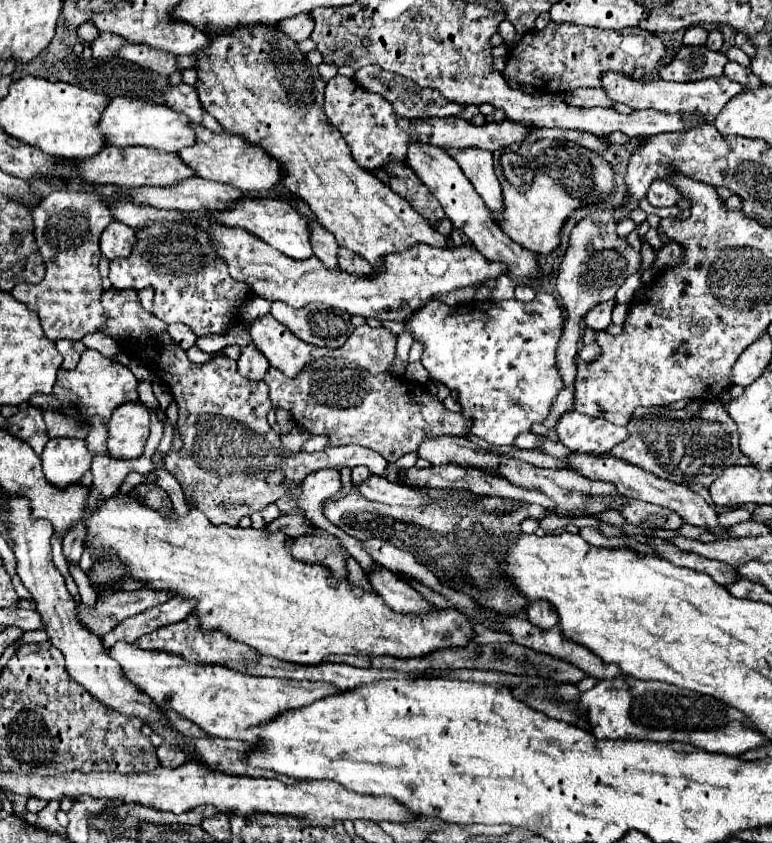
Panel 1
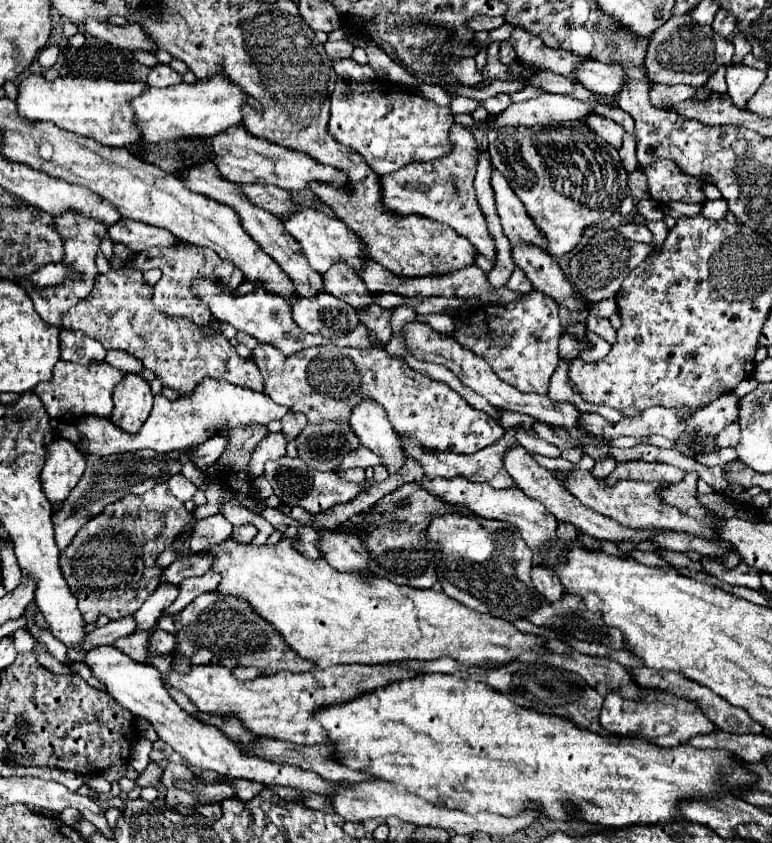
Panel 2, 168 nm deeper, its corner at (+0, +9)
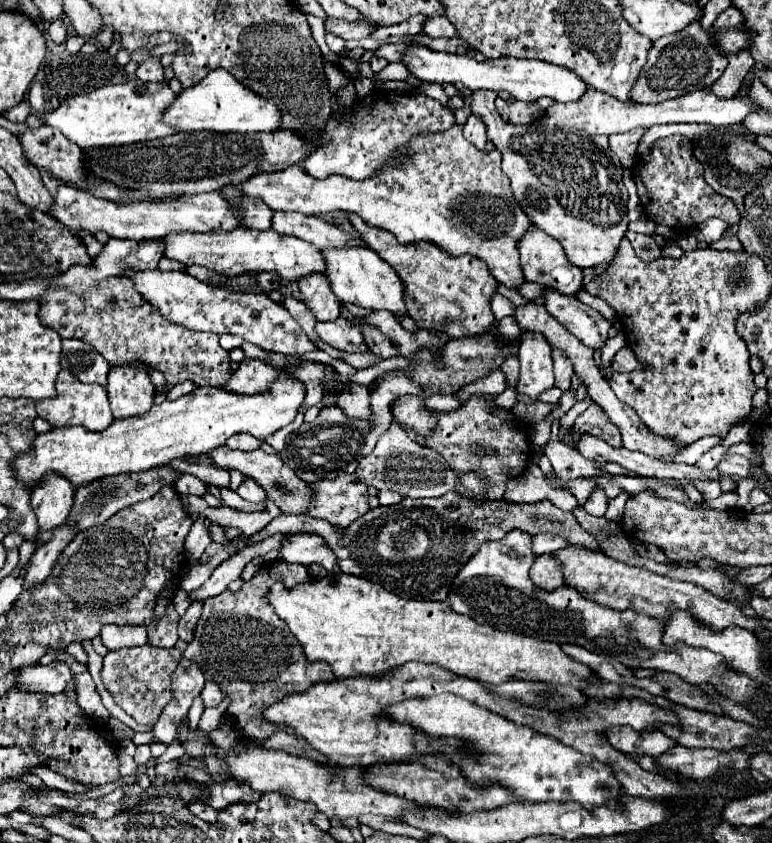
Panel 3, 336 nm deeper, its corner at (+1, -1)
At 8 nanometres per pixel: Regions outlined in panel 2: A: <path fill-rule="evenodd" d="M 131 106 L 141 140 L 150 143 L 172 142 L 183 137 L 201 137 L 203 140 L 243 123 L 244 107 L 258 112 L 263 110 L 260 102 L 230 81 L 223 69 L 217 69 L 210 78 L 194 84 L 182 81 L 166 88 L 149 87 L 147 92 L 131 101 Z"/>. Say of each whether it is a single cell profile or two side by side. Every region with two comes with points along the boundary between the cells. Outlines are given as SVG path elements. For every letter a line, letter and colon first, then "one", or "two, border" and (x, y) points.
A: one

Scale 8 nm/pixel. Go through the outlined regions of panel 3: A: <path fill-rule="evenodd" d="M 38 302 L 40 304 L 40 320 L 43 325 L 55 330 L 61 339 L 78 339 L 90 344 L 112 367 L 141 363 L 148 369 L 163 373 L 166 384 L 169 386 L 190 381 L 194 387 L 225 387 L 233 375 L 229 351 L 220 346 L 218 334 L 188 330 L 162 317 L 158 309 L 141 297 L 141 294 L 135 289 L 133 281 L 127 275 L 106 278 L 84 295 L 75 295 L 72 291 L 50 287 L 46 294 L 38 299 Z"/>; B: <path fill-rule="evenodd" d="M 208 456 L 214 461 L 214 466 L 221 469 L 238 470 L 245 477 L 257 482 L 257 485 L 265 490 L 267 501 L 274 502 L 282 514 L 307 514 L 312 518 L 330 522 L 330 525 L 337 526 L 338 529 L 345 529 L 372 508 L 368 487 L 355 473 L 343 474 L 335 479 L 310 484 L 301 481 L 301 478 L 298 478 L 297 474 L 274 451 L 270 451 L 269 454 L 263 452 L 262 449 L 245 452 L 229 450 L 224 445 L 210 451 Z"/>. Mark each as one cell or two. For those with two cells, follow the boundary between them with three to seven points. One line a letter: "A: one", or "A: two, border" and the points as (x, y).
A: one
B: two, border (311, 484), (313, 497), (305, 511), (306, 513)

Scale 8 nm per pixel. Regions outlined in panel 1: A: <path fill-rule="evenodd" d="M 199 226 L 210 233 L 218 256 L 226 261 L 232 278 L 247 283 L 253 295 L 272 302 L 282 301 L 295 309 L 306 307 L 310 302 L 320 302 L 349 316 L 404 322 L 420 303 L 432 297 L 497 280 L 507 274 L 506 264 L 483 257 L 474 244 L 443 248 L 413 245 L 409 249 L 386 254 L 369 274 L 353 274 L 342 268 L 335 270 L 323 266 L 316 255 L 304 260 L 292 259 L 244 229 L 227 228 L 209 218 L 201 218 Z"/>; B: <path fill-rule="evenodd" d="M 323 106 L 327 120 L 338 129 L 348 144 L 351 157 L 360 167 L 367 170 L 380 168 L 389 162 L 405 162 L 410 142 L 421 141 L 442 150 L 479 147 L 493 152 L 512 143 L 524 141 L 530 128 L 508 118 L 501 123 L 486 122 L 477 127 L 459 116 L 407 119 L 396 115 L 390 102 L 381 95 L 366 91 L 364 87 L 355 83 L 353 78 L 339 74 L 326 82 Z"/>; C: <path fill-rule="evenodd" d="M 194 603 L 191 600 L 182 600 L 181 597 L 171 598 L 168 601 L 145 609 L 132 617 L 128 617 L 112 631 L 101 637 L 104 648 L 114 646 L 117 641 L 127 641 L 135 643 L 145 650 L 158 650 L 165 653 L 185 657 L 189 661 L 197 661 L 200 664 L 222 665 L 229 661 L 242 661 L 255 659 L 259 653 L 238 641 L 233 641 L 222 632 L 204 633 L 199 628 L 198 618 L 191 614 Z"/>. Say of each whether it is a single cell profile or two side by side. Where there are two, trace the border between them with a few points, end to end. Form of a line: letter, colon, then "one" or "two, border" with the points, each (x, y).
A: one
B: one
C: two, border (191, 614), (177, 622), (155, 628), (140, 636), (134, 642)

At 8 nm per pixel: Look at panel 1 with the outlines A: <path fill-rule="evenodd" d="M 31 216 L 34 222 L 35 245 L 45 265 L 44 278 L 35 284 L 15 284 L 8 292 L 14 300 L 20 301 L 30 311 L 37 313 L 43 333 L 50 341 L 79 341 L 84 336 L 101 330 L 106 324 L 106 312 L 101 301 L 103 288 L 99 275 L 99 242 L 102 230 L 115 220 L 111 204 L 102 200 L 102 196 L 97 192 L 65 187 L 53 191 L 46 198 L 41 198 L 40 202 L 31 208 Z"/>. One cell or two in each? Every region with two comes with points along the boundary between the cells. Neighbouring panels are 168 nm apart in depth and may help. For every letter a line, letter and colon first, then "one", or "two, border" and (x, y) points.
A: one

